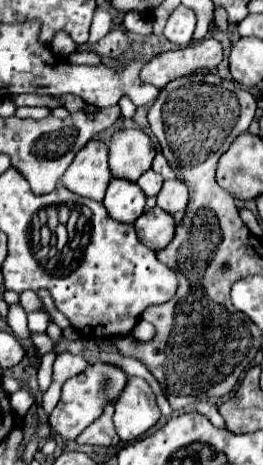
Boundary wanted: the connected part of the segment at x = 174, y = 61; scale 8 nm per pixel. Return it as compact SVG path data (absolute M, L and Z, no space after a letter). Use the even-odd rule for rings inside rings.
M216 39L198 41L186 49L174 49L160 53L142 69L142 81L162 89L176 77L186 73L198 73L214 69L222 61L222 45Z

